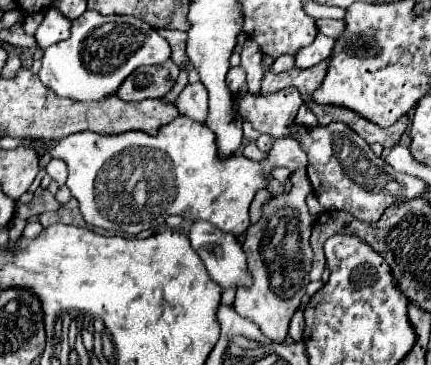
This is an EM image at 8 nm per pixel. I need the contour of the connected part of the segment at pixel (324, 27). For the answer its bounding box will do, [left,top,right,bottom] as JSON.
[315,19,345,39]

